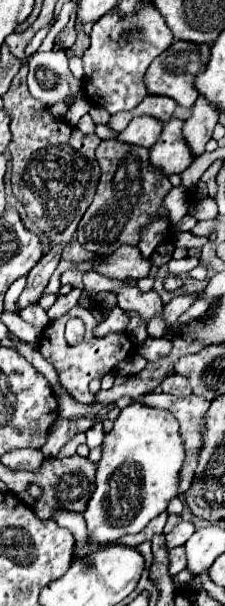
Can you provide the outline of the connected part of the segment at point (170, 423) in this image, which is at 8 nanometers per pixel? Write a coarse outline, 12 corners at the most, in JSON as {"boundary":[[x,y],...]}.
{"boundary":[[141,405],[105,433],[83,513],[93,543],[179,495],[177,419]]}

